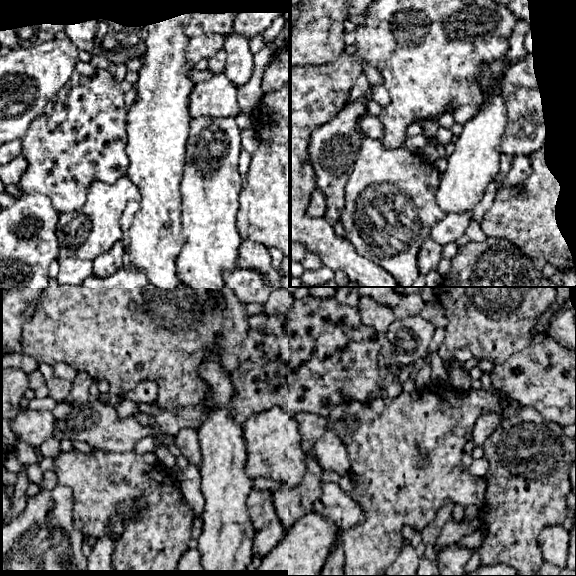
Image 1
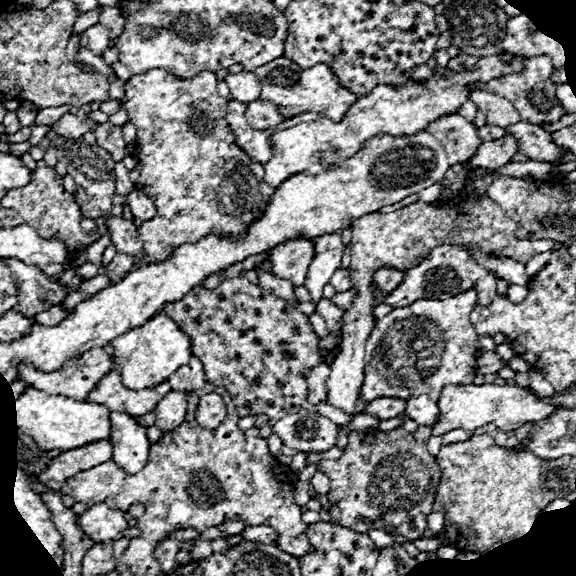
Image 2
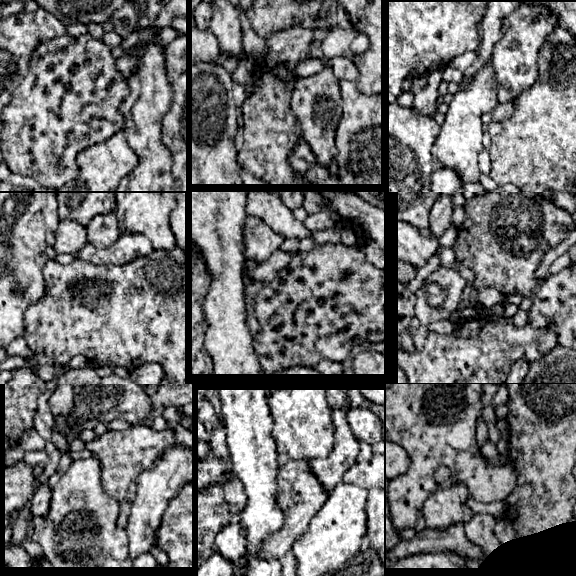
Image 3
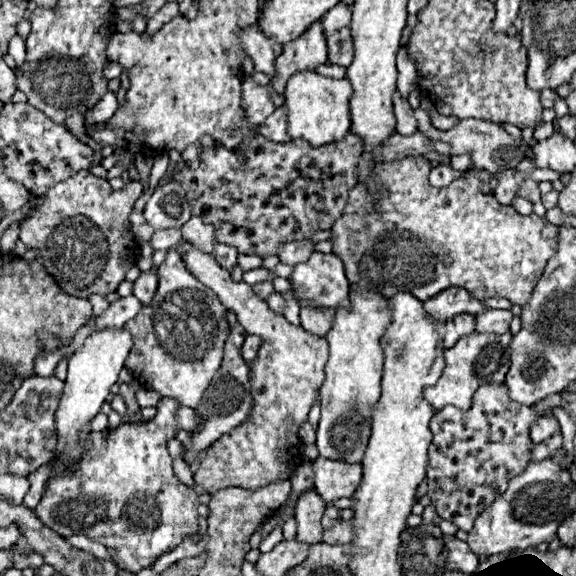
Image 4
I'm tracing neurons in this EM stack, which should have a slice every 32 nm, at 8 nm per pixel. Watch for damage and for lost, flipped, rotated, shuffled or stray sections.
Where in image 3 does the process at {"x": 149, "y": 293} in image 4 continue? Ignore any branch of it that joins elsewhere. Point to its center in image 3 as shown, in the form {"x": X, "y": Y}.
{"x": 440, "y": 218}

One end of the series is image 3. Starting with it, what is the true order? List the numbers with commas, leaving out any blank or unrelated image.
3, 2, 1, 4

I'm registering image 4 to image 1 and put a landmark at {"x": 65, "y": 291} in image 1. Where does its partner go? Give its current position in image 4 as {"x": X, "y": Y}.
{"x": 512, "y": 284}

